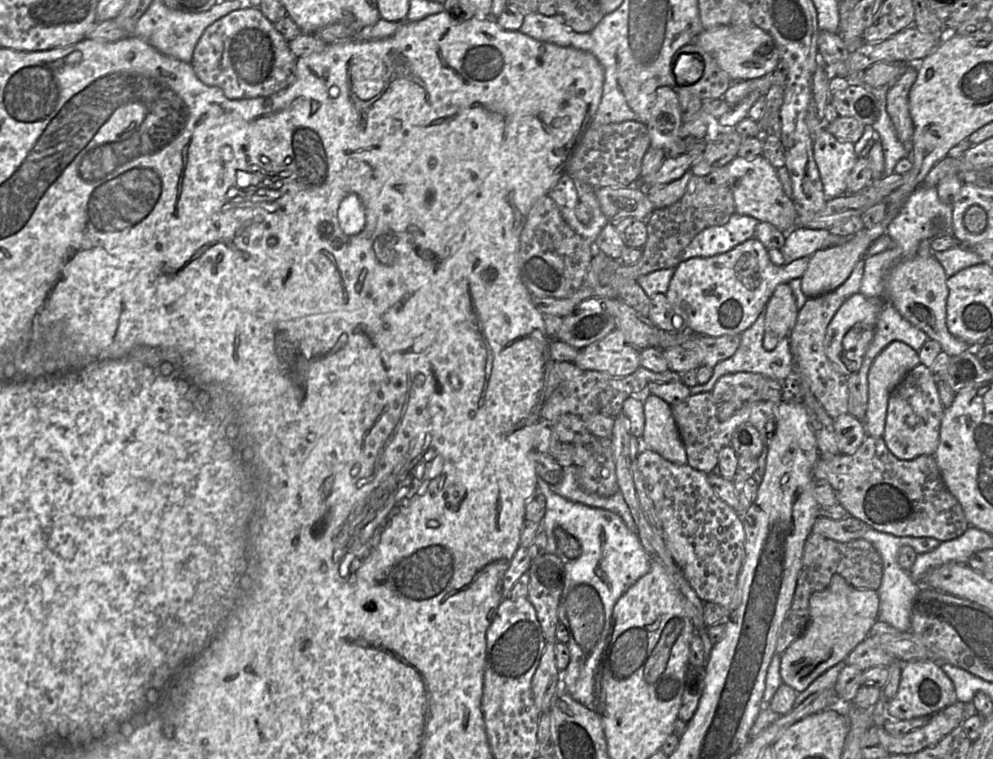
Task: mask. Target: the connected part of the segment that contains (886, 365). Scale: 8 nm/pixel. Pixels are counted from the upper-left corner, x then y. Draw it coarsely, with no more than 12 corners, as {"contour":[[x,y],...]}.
{"contour":[[901,341],[876,356],[868,373],[864,420],[883,436],[890,395],[919,363]]}

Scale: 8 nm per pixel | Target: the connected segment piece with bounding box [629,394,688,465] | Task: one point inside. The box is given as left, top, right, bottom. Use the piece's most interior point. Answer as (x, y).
(661, 435)

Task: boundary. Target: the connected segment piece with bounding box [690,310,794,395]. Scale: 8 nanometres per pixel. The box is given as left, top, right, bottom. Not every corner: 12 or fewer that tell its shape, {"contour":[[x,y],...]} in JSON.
{"contour":[[765,311],[740,334],[734,355],[713,367],[711,392],[726,374],[751,372],[779,381],[794,372],[787,333],[771,351],[763,347]]}

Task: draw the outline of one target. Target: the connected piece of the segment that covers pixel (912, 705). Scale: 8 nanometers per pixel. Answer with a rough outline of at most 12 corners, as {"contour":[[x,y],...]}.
{"contour":[[903,663],[887,719],[932,716],[956,700],[940,665]]}

